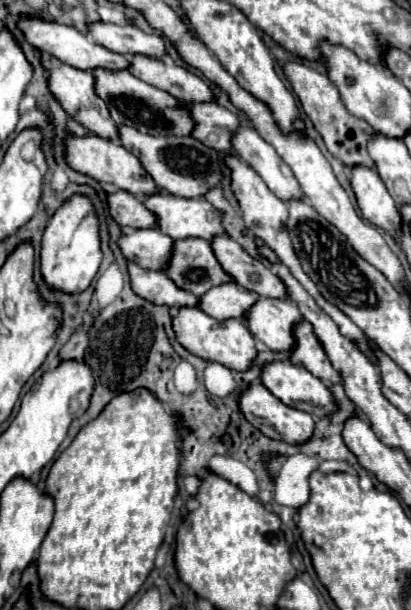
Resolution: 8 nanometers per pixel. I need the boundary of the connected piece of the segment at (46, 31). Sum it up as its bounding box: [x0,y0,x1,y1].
[18,17,130,71]

